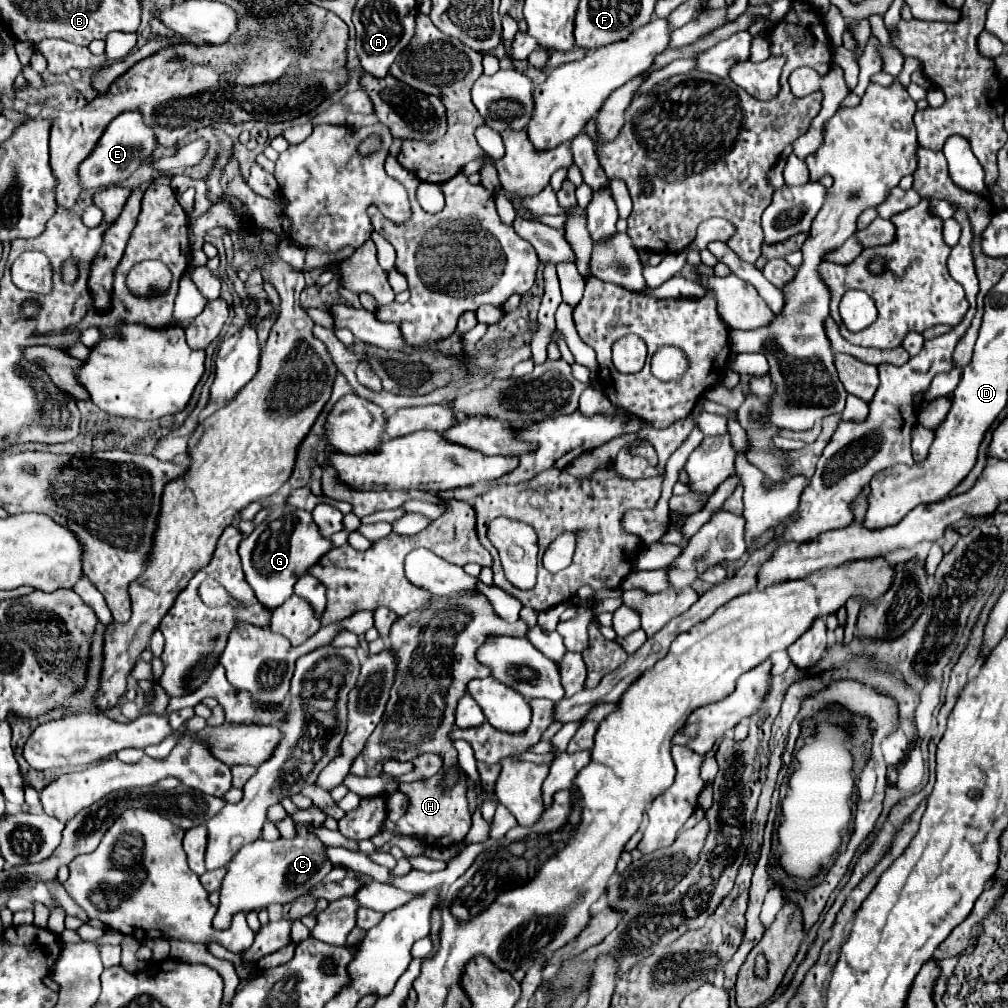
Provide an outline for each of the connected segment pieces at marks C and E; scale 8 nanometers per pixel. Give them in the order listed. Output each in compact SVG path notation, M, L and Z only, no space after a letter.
M285 798L283 808L287 810L289 818L295 822L297 836L295 838L277 838L277 840L263 840L257 838L255 842L243 846L235 858L227 866L227 874L221 886L221 902L219 910L215 914L213 926L223 930L231 924L231 916L237 912L249 912L249 910L261 910L269 904L289 904L303 894L307 894L311 888L323 882L323 878L333 868L327 846L309 830L309 828L321 828L327 814L319 806L311 804L309 808L301 810L295 804L291 804L289 798Z
M123 112L119 114L103 132L101 140L97 142L95 150L91 156L81 164L79 168L79 178L83 188L87 190L97 190L97 188L107 188L113 184L119 184L127 180L133 170L145 162L145 158L155 150L157 142L149 130L149 126L143 126L141 114L139 112Z

